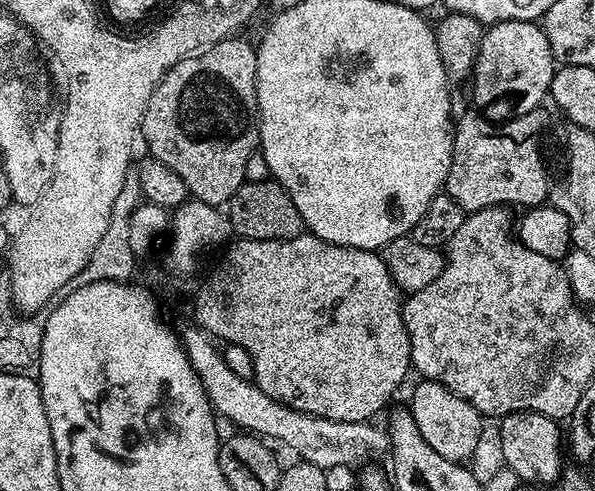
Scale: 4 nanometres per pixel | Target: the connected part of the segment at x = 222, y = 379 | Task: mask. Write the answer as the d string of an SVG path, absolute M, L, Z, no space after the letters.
M192 326L185 329L181 332L181 343L197 378L201 378L201 386L212 409L222 419L224 416L229 423L236 424L239 427L236 429L266 438L268 441L276 440L277 443L292 448L299 460L308 460L313 466L321 466L324 470L347 468L350 464L363 466L368 462L378 461L375 460L378 456L388 455L387 433L382 427L374 428L376 425L371 422L337 422L305 414L301 410L293 410L269 398L269 394L262 392L258 384L245 378L237 378L237 374L233 374L233 370L225 366L222 351L218 347L215 349L216 341L202 328Z

